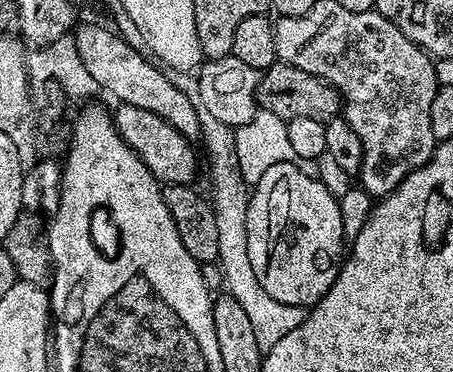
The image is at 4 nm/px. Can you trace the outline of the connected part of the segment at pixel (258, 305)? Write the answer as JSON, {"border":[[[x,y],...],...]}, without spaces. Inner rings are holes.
{"border":[[[205,111],[199,112],[198,121],[202,125],[201,140],[206,140],[206,153],[210,156],[210,185],[214,188],[212,204],[214,206],[214,214],[216,215],[216,235],[220,239],[220,251],[218,252],[217,262],[222,267],[224,289],[229,296],[236,299],[236,303],[240,303],[240,307],[244,307],[248,320],[252,323],[252,331],[256,334],[256,347],[260,347],[265,351],[276,347],[276,343],[280,343],[280,339],[284,339],[284,335],[288,335],[288,331],[294,330],[295,327],[300,327],[300,323],[304,323],[307,310],[300,305],[280,303],[276,299],[272,299],[272,295],[268,295],[268,291],[264,291],[264,287],[260,287],[260,279],[256,279],[256,271],[252,271],[252,259],[248,259],[248,223],[246,222],[246,212],[250,206],[251,190],[240,175],[240,163],[236,159],[234,129],[229,125],[220,123],[220,119],[216,119],[216,115]]]}

